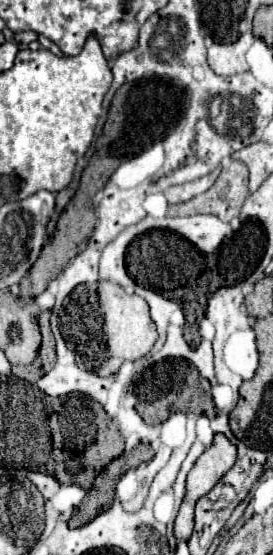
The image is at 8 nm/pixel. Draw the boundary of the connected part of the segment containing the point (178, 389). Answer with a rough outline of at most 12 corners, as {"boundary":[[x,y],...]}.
{"boundary":[[183,358],[149,366],[136,410],[162,423],[177,410],[216,416],[209,381]]}

